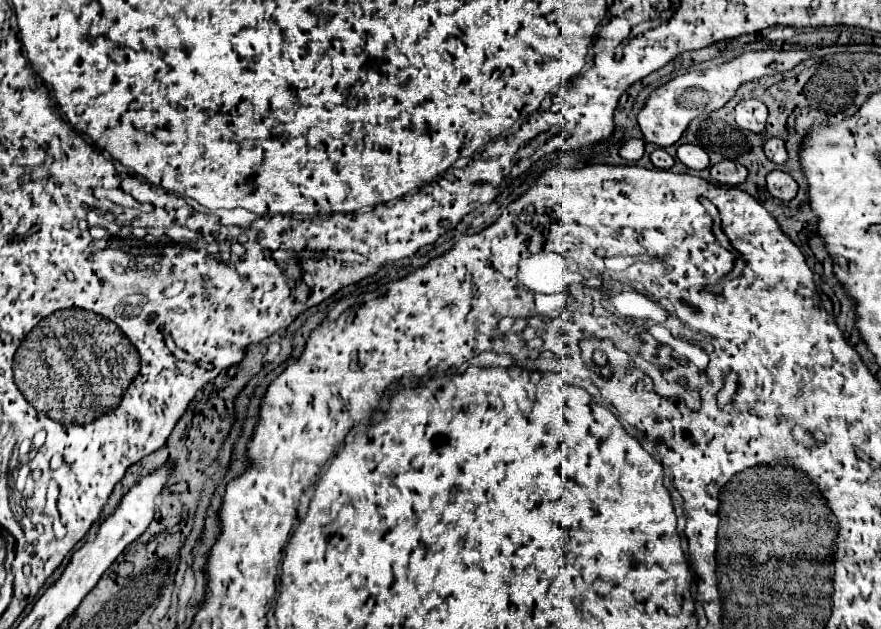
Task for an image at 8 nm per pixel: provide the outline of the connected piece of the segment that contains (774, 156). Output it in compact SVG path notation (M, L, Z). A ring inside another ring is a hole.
M767 139L767 143L771 143L771 149L767 147L767 157L769 157L773 163L777 163L777 165L785 163L785 159L787 159L785 143L783 143L781 139Z

